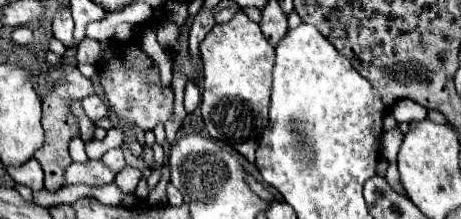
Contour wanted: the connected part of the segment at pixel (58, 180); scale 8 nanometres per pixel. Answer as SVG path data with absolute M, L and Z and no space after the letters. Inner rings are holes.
M59 64L49 68L47 72L47 96L43 98L43 128L45 128L45 144L35 152L37 162L41 162L41 168L45 172L45 188L49 192L57 192L59 188L65 186L65 170L73 162L69 156L69 142L73 138L79 138L79 122L73 116L71 102L73 100L83 100L87 96L93 96L95 88L89 78L85 78L77 66L69 64ZM71 88L71 92L67 92Z

